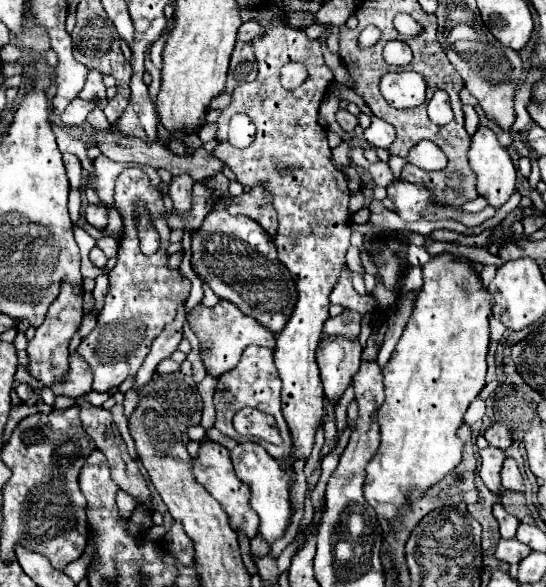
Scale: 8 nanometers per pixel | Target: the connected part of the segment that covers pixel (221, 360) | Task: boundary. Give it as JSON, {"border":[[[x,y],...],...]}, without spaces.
{"border":[[[220,300],[216,304],[216,308],[206,308],[204,304],[198,304],[190,316],[188,316],[190,328],[196,332],[196,336],[200,338],[200,344],[210,348],[210,354],[204,358],[204,366],[208,370],[208,374],[212,376],[222,376],[224,372],[232,370],[238,364],[246,346],[250,344],[258,344],[258,346],[268,346],[274,348],[274,334],[264,330],[262,324],[258,324],[256,320],[252,320],[250,316],[242,314],[234,304],[228,304],[228,300]]]}

